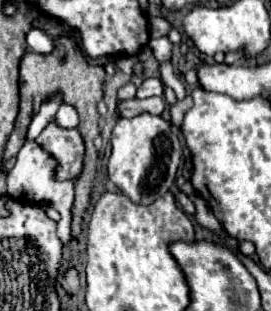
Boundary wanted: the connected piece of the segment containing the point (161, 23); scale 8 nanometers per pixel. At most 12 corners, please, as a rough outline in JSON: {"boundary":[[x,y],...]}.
{"boundary":[[149,18],[151,38],[165,36],[171,24],[163,18]]}

